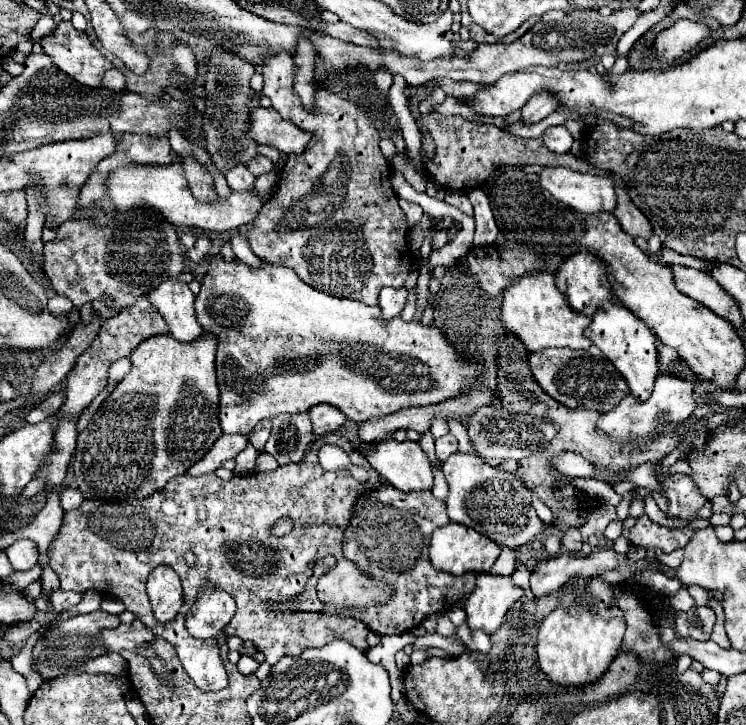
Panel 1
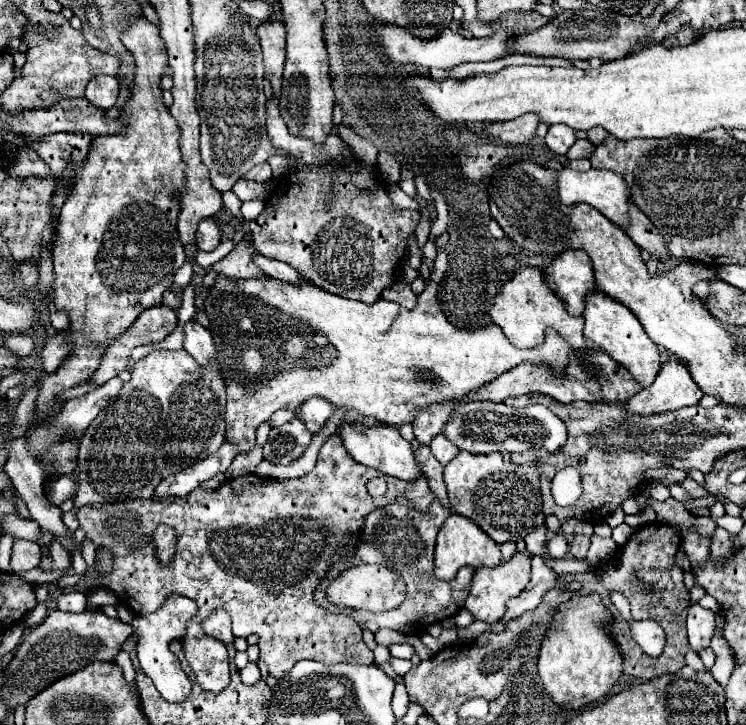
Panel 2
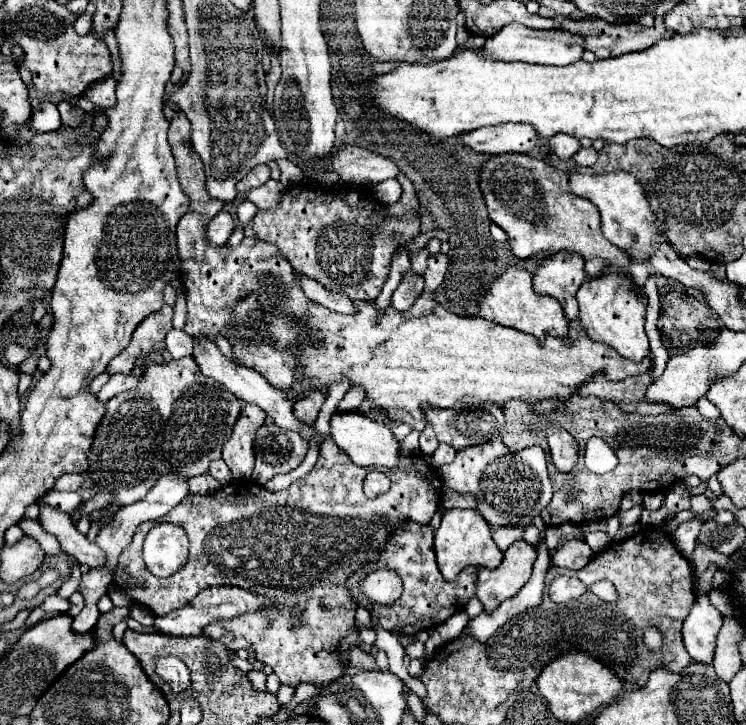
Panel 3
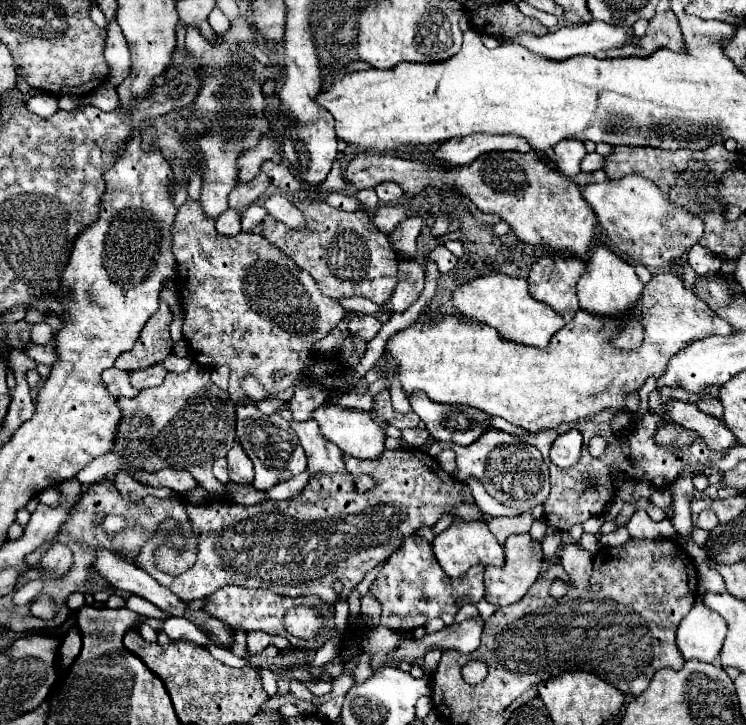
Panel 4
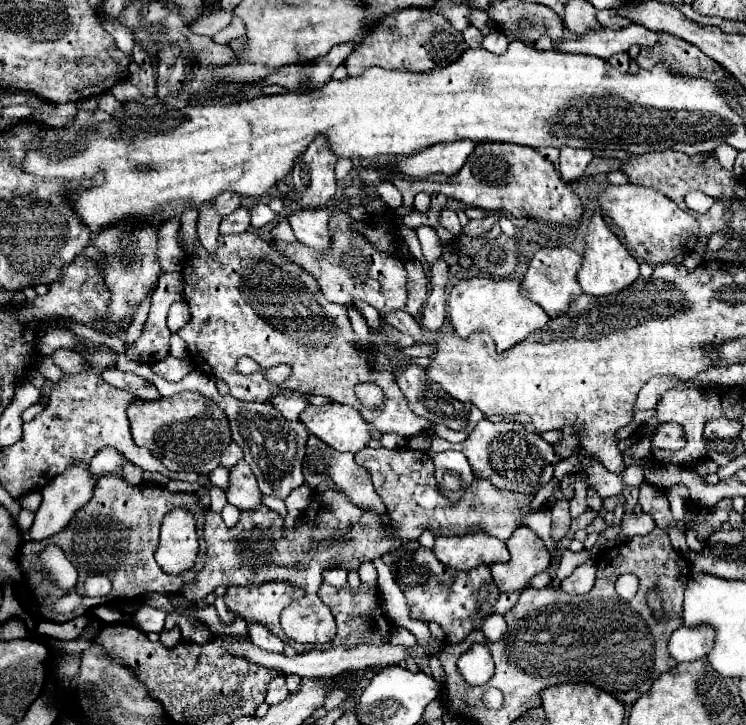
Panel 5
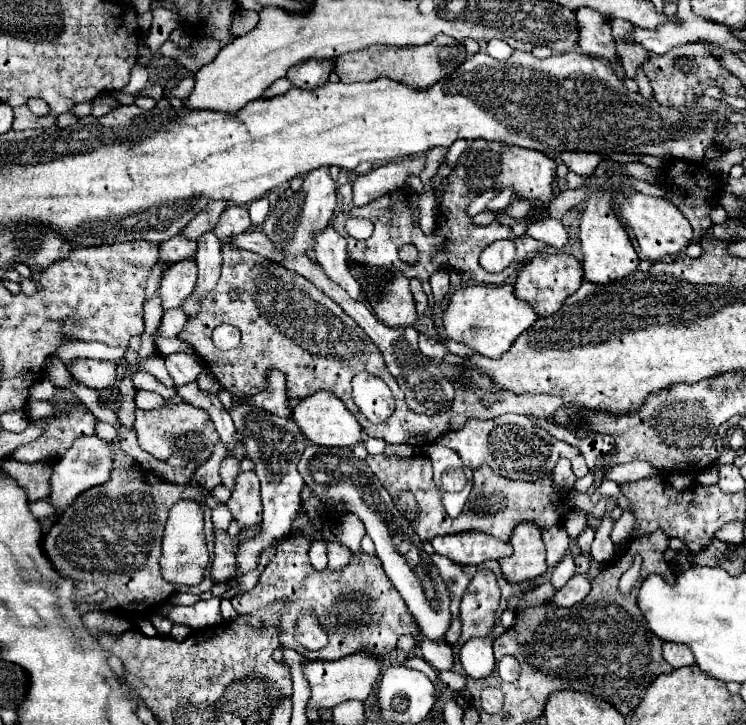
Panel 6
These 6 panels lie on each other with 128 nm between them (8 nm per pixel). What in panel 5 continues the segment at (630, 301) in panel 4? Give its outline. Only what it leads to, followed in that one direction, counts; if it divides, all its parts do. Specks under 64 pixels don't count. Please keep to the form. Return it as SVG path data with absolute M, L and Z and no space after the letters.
M594 212L590 218L590 224L588 224L588 232L586 232L586 248L584 248L582 268L578 272L578 282L584 290L584 294L608 296L608 294L624 290L638 276L640 276L640 272L638 272L638 262L634 260L634 256L630 256L630 252L624 248L624 244L618 240L618 236L608 228L602 214Z

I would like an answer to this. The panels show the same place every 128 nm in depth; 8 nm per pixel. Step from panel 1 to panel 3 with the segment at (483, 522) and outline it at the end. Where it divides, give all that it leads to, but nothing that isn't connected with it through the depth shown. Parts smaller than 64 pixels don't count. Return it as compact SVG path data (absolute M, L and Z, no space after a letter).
M490 440L488 444L478 444L472 448L458 450L456 460L448 466L440 468L442 484L450 490L456 490L460 494L474 492L478 496L478 512L484 516L484 520L494 526L528 526L532 524L532 518L542 512L542 508L550 502L550 478L546 472L546 454L540 446L528 446L520 450L518 454L510 452L502 440Z

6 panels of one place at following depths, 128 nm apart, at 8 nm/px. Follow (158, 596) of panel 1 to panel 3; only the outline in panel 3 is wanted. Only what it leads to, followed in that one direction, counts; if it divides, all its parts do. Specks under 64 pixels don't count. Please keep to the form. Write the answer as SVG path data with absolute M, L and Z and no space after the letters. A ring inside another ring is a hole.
M212 586L204 592L200 592L188 606L174 610L166 616L156 616L154 626L162 632L162 634L174 634L174 636L200 636L204 632L204 628L212 622L218 620L232 620L236 616L248 614L248 612L256 612L256 610L264 610L264 608L272 608L274 602L270 602L266 596L260 594L252 594L248 590L242 590L238 586ZM176 656L158 658L156 674L162 680L166 680L174 692L184 692L190 686L190 672L188 672L186 664Z

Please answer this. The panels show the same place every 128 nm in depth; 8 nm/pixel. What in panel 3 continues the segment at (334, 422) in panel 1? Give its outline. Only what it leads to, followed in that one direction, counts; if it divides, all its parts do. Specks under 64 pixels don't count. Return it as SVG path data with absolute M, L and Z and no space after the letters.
M320 390L308 392L308 396L306 396L304 400L298 400L298 402L294 404L294 416L296 416L300 422L308 424L308 426L314 424L316 416L318 416L318 410L320 410L320 406L324 404L324 400L326 400L324 392L320 392Z

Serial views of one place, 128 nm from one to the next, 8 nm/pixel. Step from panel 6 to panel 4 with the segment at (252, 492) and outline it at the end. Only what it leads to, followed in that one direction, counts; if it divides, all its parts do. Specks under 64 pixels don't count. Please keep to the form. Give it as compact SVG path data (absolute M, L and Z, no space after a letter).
M232 446L232 450L228 452L226 458L228 458L230 480L240 486L250 486L254 480L254 468L252 468L252 462L248 460L248 456L244 454L244 450L240 446Z

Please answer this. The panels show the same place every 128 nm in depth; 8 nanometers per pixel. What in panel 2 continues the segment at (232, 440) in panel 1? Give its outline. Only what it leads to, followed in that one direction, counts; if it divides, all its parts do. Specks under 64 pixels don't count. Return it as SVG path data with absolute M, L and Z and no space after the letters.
M224 442L218 450L218 454L202 460L202 462L196 462L194 466L186 468L184 472L178 472L178 474L172 474L168 476L168 480L162 480L158 486L156 486L156 492L152 498L156 500L162 500L162 498L184 498L188 496L200 482L216 476L218 472L226 472L230 462L236 458L236 448L234 444L228 444Z

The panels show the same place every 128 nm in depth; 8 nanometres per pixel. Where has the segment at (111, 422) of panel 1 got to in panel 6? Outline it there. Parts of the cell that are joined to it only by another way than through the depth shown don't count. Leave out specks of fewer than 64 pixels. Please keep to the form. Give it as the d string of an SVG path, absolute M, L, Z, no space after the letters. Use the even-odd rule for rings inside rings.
M166 404L156 410L140 410L136 408L136 434L138 434L138 444L150 452L154 458L168 462L170 466L184 468L188 464L200 466L204 464L216 442L220 440L210 416L190 404ZM220 504L218 508L212 510L212 522L214 522L214 530L228 530L230 522L232 522L232 514L228 512L228 508L224 504Z

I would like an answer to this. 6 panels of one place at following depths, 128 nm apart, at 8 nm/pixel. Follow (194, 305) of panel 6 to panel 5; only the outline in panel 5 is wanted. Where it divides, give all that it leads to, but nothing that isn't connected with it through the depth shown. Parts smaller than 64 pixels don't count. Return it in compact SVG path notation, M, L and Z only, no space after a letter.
M206 202L200 208L200 216L198 216L198 240L200 244L206 248L206 252L212 256L216 254L216 244L218 244L218 224L220 224L220 216L216 210L210 208L210 204Z

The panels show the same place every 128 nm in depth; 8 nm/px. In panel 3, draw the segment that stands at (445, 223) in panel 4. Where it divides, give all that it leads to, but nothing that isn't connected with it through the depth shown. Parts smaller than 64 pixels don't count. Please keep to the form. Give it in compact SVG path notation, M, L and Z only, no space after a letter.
M424 246L424 248L420 248L418 252L410 254L410 262L412 262L412 268L414 268L414 272L416 272L416 274L424 274L428 256L430 256L430 252L428 252L428 246Z

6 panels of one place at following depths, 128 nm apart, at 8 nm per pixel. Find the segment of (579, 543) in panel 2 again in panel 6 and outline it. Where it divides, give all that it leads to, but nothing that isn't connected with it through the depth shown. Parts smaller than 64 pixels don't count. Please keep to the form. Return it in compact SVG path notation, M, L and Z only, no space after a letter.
M576 574L568 580L568 584L562 590L554 594L552 602L562 608L572 608L574 604L580 604L588 594L590 594L590 580L586 578L586 574Z

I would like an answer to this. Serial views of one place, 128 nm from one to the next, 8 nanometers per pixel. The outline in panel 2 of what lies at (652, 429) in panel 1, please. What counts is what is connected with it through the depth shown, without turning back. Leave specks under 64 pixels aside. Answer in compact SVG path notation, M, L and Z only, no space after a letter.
M670 358L660 368L654 384L642 388L628 400L626 410L636 414L668 412L694 406L702 400L702 396L704 392L694 384L688 366L678 358Z

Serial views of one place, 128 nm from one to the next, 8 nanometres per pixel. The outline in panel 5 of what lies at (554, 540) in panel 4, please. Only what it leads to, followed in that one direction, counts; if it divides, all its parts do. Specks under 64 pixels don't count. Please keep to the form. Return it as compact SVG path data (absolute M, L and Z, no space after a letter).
M562 498L552 506L552 536L560 540L566 536L570 528L570 514L568 514L568 500Z

